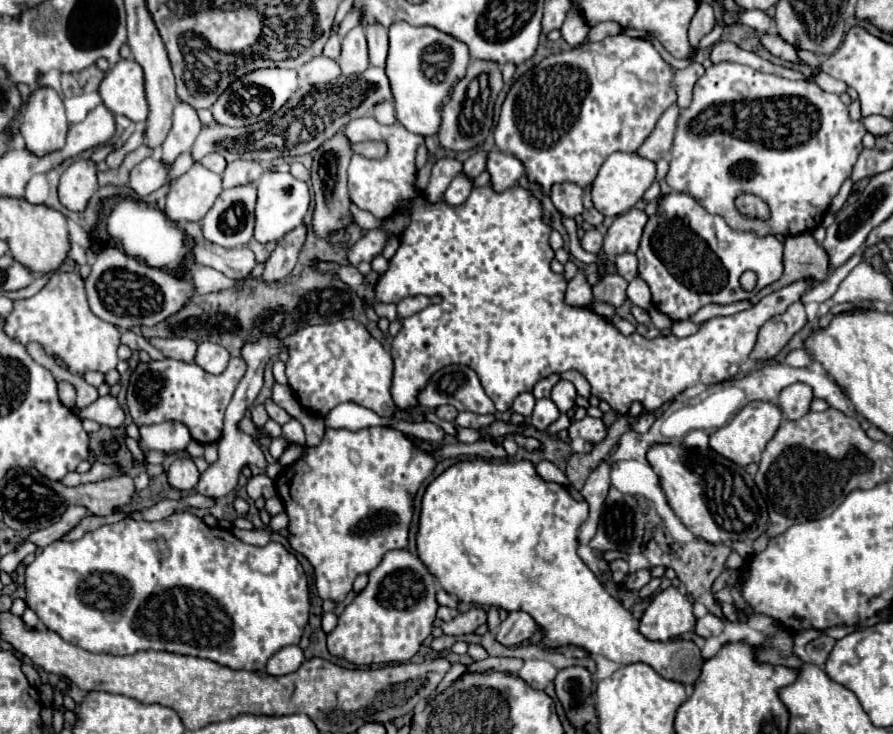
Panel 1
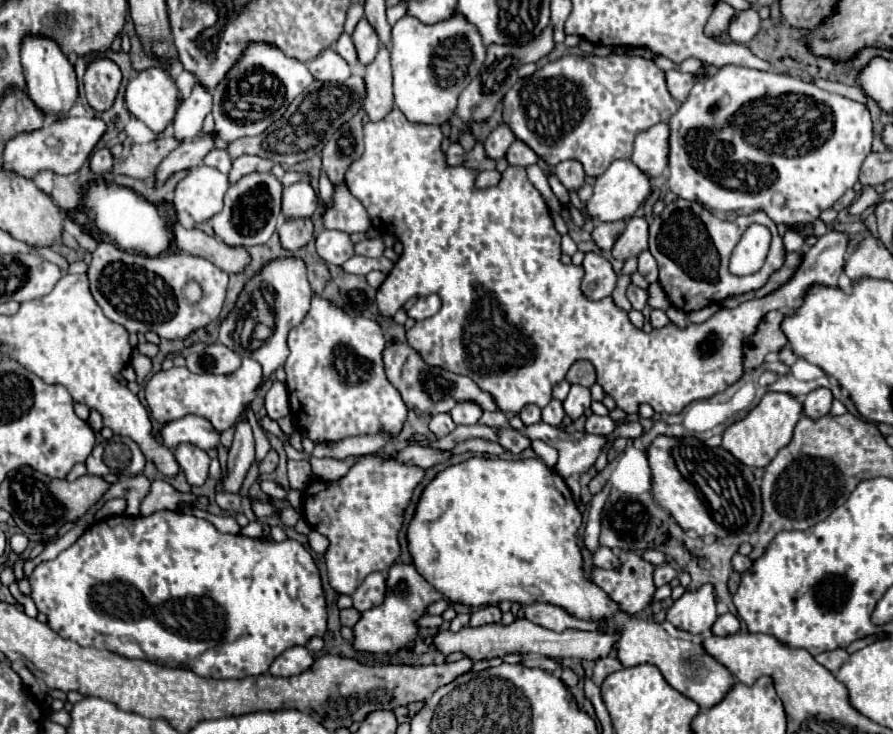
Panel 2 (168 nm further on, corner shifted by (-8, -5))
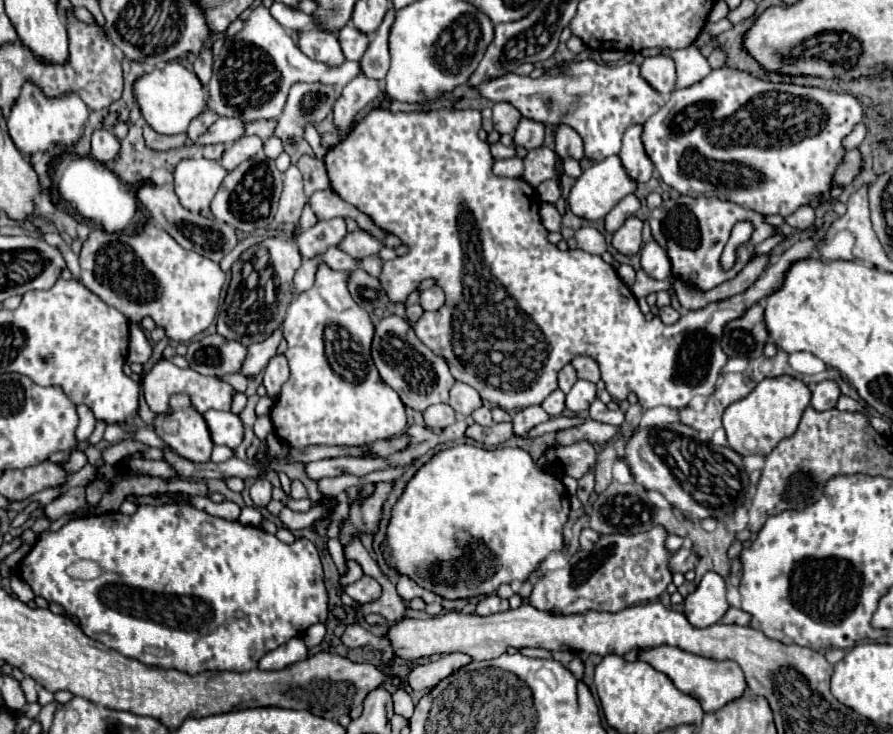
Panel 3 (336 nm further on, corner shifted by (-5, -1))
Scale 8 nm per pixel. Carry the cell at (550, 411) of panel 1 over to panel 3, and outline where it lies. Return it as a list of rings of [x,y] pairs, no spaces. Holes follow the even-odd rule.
[[[556,389],[556,391],[552,391],[546,399],[544,399],[544,403],[542,403],[542,409],[548,413],[548,415],[560,415],[562,411],[564,411],[564,393],[560,391],[560,389]]]

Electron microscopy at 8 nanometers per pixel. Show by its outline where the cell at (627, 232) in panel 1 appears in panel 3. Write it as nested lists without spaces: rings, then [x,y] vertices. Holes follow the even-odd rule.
[[[628,217],[626,223],[614,233],[612,245],[622,255],[636,255],[642,247],[642,221],[638,217]]]

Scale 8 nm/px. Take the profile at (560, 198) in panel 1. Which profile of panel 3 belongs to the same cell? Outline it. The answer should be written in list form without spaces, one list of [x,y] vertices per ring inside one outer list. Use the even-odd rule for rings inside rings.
[[[558,125],[556,131],[556,153],[566,159],[566,157],[574,157],[574,159],[582,159],[584,157],[584,145],[582,145],[582,137],[570,127],[570,125]]]

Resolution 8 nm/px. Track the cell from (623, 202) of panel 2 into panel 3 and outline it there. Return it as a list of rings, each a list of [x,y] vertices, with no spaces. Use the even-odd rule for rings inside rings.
[[[612,155],[612,157],[606,157],[604,161],[598,161],[594,163],[592,167],[588,167],[586,171],[582,171],[582,175],[576,179],[576,183],[572,185],[570,189],[570,195],[568,195],[568,205],[570,205],[570,211],[586,221],[596,221],[596,219],[602,219],[610,213],[610,209],[614,209],[614,205],[636,191],[636,183],[626,175],[622,163],[620,163],[620,157],[618,155]]]

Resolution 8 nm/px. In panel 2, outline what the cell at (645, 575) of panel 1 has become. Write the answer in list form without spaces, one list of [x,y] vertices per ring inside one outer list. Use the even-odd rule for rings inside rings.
[[[661,565],[661,567],[655,567],[655,573],[653,573],[653,581],[657,587],[661,585],[667,585],[671,579],[677,577],[677,569],[669,567],[669,565]]]

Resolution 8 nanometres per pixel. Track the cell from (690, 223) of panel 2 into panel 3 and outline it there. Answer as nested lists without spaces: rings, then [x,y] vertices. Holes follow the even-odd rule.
[[[678,195],[676,199],[664,201],[662,207],[654,209],[650,213],[650,227],[652,227],[652,235],[654,239],[668,251],[668,257],[672,261],[672,271],[676,277],[682,277],[684,281],[692,283],[694,287],[706,291],[712,289],[732,277],[738,275],[738,271],[754,257],[752,249],[754,245],[762,243],[764,239],[768,239],[774,231],[772,225],[768,225],[764,221],[764,215],[744,209],[740,205],[734,205],[732,201],[722,201],[718,197],[688,197],[688,195]],[[738,221],[750,221],[754,227],[754,233],[750,237],[750,241],[746,241],[744,245],[738,247],[738,257],[732,269],[724,271],[720,267],[720,255],[724,251],[724,245],[730,239],[730,231]]]

